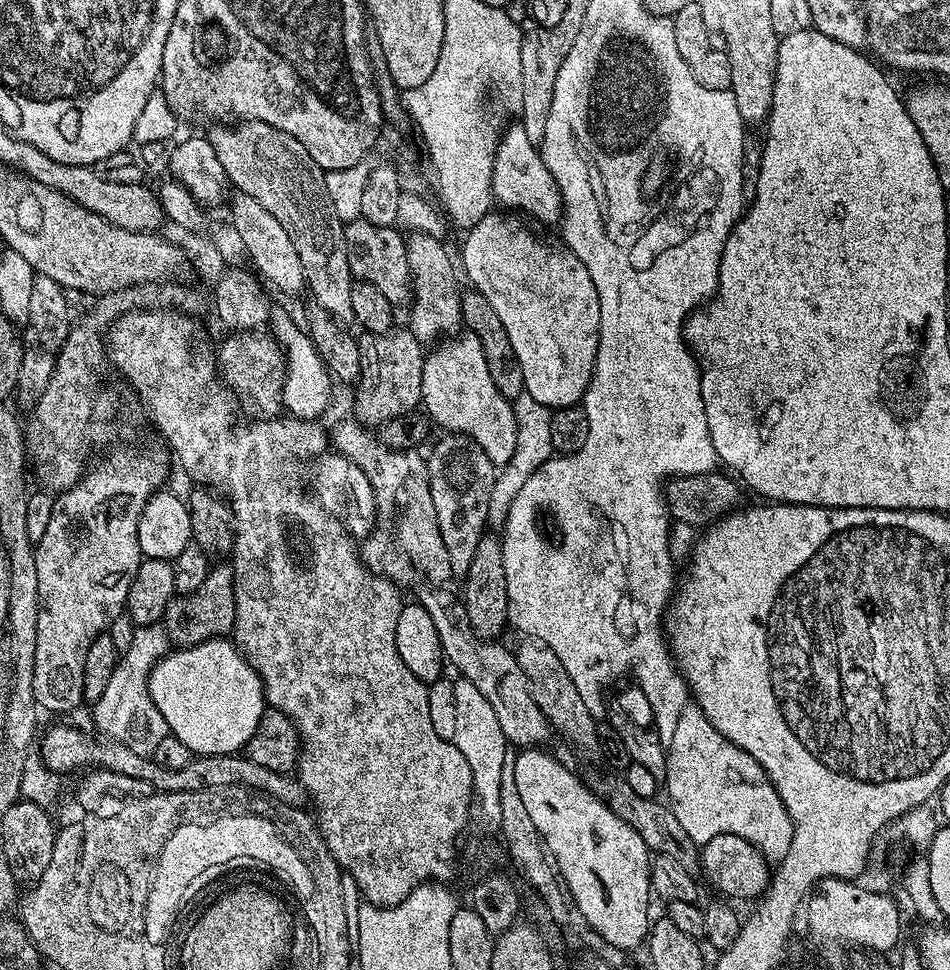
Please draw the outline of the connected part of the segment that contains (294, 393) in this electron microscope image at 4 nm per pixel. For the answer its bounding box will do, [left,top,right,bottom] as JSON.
[270,307,333,420]

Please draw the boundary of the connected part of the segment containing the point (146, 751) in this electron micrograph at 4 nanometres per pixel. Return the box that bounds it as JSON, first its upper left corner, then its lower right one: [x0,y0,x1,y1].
[92,623,170,757]

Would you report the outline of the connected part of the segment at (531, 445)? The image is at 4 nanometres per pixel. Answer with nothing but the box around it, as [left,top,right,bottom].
[488,394,554,530]

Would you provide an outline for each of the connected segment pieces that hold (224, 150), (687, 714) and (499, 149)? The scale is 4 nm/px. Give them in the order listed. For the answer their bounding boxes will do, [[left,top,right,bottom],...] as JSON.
[[210,119,354,322],[663,702,792,862],[492,126,562,225]]

